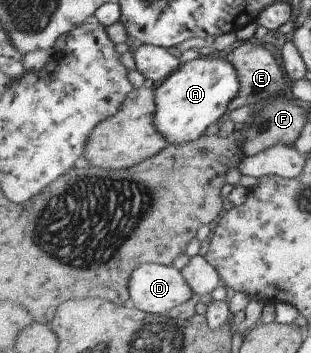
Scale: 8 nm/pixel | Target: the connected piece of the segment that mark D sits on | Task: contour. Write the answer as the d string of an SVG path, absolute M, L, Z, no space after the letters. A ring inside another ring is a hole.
M147 262L141 264L133 274L132 281L129 283L129 291L132 306L150 314L164 315L172 311L174 307L191 301L196 294L184 275L169 263Z

